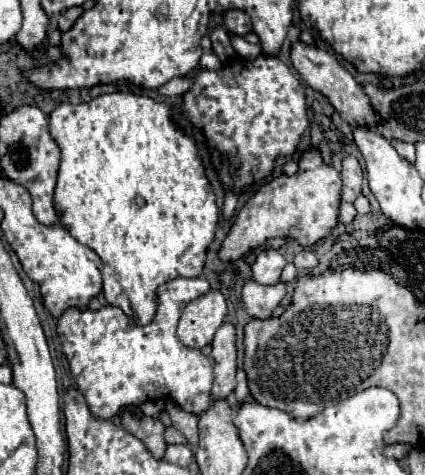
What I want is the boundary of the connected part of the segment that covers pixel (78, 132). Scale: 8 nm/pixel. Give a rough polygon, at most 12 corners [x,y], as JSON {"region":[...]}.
{"region":[[61,103],[61,225],[147,325],[219,207],[171,105]]}

